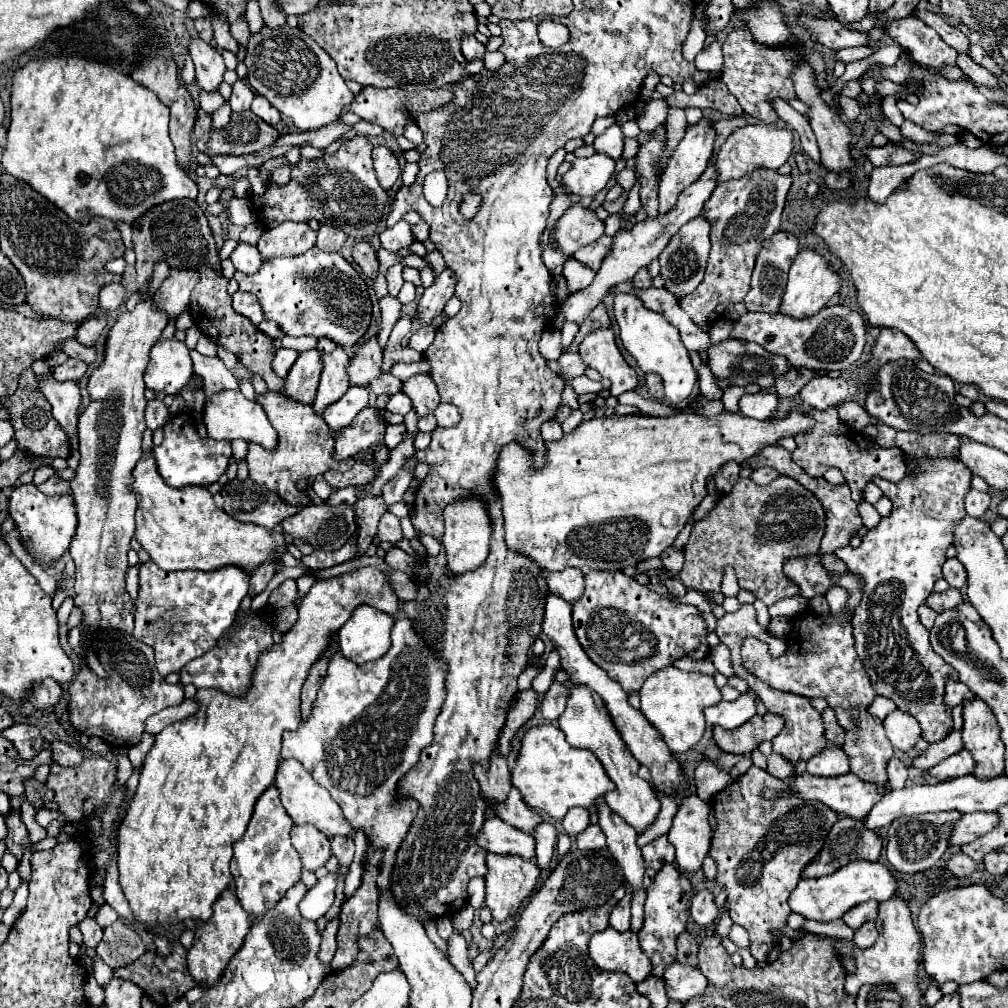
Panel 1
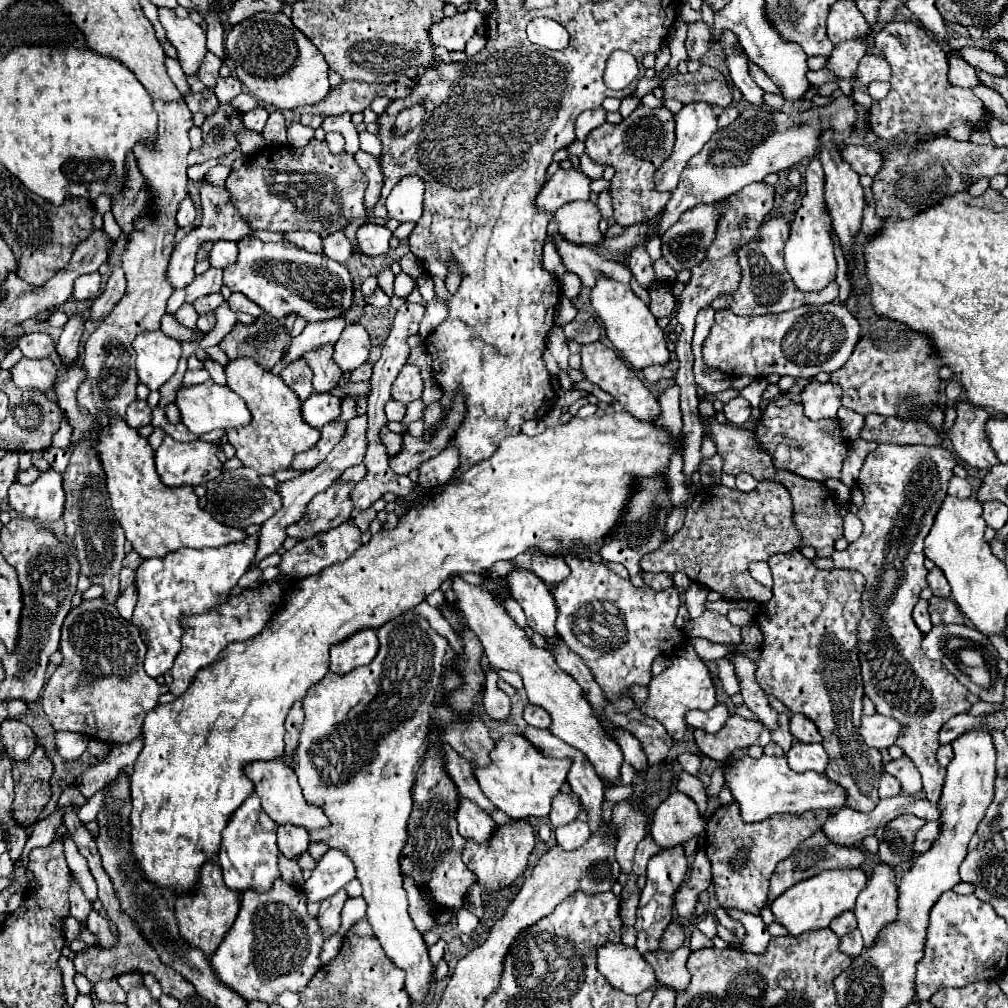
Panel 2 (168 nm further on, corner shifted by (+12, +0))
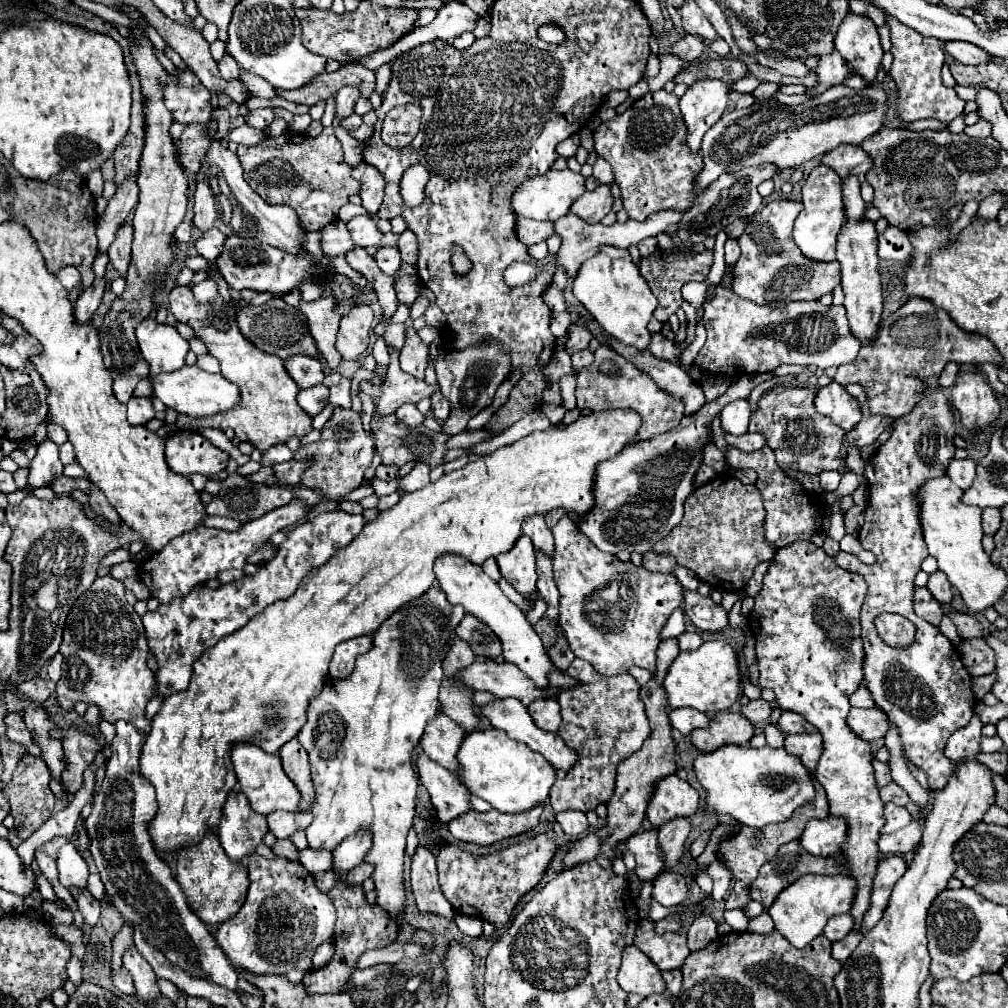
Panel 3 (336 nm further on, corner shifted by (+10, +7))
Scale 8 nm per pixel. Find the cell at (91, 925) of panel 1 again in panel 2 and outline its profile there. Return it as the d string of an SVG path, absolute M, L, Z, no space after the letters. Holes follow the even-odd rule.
M74 876L72 878L72 884L68 888L68 900L70 900L70 916L74 916L78 922L84 922L88 918L88 912L92 910L90 906L90 900L84 896L82 892L82 886L78 884L78 880Z

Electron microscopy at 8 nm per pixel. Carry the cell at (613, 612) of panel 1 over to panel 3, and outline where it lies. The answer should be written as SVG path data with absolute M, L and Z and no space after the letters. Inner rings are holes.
M562 517L554 527L554 581L560 591L560 625L576 657L588 661L602 675L622 675L630 667L656 669L656 647L660 643L660 631L668 615L682 605L682 585L676 575L648 573L644 567L634 567L630 561L618 561L614 555L602 553L584 533L578 533L572 517Z

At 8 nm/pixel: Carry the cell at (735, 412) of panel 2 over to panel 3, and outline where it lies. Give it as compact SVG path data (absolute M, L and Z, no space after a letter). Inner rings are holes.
M746 399L732 401L722 409L722 429L726 429L732 435L744 435L750 419L750 403Z

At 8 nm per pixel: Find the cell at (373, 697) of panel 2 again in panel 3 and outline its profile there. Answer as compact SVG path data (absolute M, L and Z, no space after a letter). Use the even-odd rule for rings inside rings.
M436 587L406 603L374 631L372 649L356 659L356 667L348 677L326 681L322 693L310 701L306 709L306 723L298 733L298 741L310 755L312 783L316 789L312 803L314 819L306 829L308 845L314 849L332 851L346 835L354 835L358 831L372 833L372 847L366 853L364 863L374 867L372 881L376 885L376 903L386 909L394 921L400 921L406 909L402 865L406 835L414 819L414 799L418 787L412 755L430 717L434 719L438 715L438 693L444 677L442 661L456 639L454 629L462 617L464 609L450 605L444 593Z

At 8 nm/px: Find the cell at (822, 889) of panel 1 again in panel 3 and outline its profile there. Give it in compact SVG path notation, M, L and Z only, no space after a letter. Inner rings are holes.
M804 875L794 881L768 909L768 915L774 919L776 929L798 949L806 947L814 937L822 935L826 921L840 913L850 913L850 903L854 903L858 883L854 877L840 875Z

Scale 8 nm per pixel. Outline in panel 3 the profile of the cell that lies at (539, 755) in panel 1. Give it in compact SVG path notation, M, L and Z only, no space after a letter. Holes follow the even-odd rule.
M498 729L468 733L460 745L458 761L462 765L460 781L480 799L488 801L502 813L524 813L534 805L542 805L550 797L556 781L556 769L528 745L512 741Z

